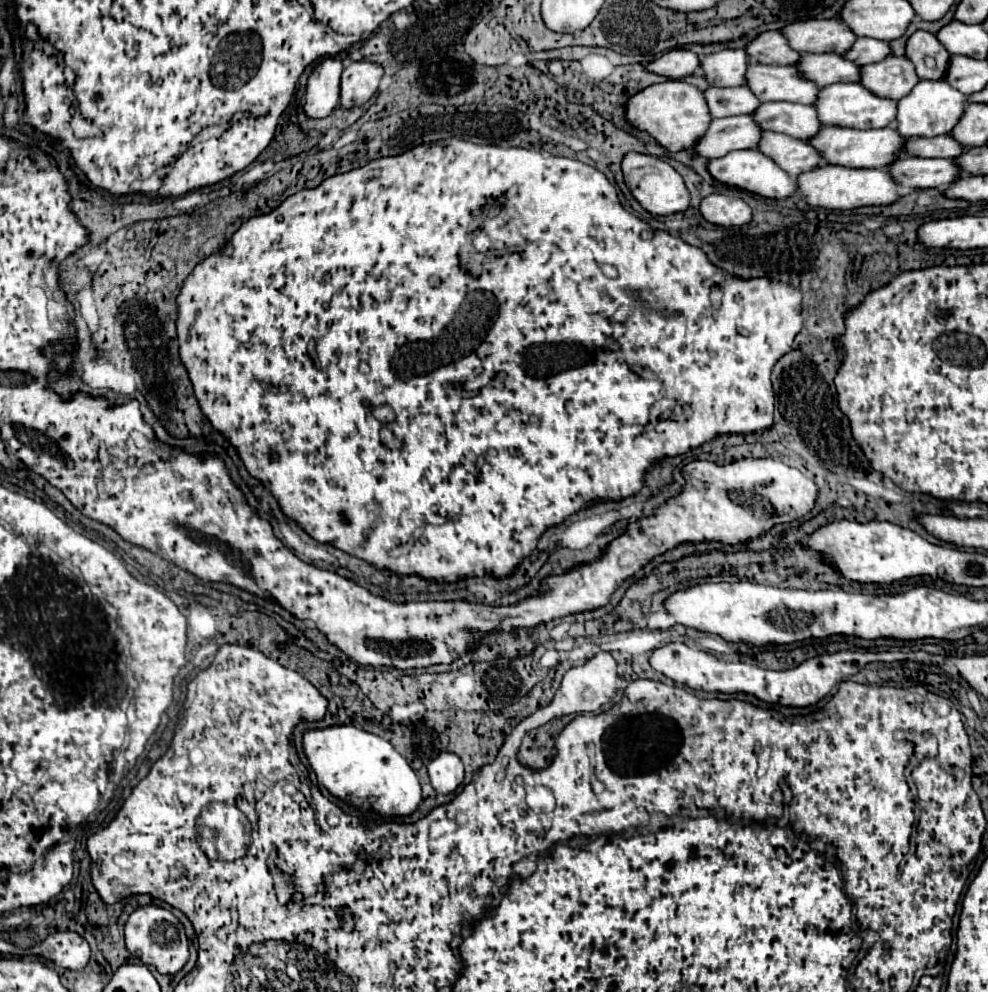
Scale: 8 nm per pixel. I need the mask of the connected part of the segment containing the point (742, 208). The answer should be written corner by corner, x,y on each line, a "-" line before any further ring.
711,194
703,198
701,214
707,222
717,226
743,226
753,218
747,202
725,194

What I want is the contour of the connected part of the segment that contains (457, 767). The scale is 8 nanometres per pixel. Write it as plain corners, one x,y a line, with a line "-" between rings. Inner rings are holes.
441,752
431,764
429,764
429,778
431,786
439,794
451,794
455,788
463,782
463,762
459,756
451,752

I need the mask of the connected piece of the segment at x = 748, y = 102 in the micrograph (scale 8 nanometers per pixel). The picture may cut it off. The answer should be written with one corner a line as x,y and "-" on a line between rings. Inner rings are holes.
709,86
703,94
709,106
711,118
751,114
761,104
761,100
747,86
735,86
735,88

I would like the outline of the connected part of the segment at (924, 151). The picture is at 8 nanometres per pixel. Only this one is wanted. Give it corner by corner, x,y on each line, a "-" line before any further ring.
951,136
941,138
907,138
903,144
905,154
919,156
919,158
955,158
965,148
957,144

